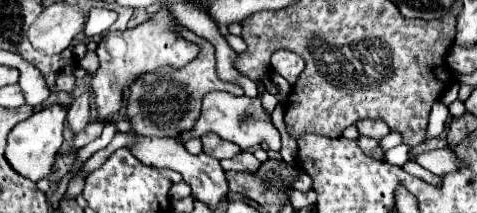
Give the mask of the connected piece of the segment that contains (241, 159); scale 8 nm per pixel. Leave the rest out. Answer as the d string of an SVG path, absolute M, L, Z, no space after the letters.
M239 152L235 158L221 160L221 166L225 170L237 170L237 172L253 172L253 174L257 174L261 162L253 154L249 154L249 152Z

